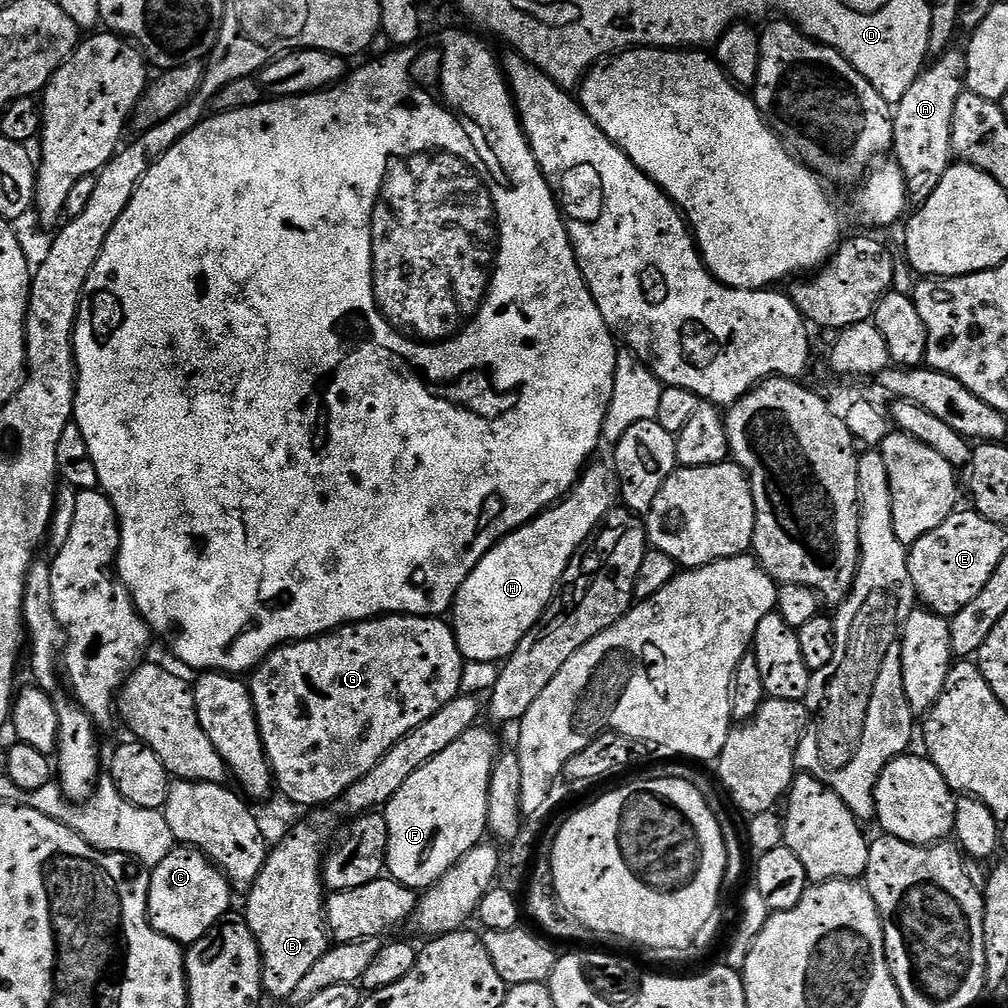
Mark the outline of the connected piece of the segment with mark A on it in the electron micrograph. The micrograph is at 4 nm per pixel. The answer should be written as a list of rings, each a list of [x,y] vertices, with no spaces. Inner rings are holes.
[[[949,50],[943,56],[935,57],[934,62],[929,63],[921,71],[920,76],[906,90],[906,95],[902,97],[902,102],[894,106],[892,113],[892,147],[891,155],[895,164],[902,170],[904,185],[908,191],[909,201],[913,205],[919,206],[938,190],[938,182],[946,174],[946,170],[953,163],[954,153],[952,150],[952,123],[954,122],[954,102],[958,102],[960,93],[965,91],[966,77],[968,74],[968,57],[963,51]]]

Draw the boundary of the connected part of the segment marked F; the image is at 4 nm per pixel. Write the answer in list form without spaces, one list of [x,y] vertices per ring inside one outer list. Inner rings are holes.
[[[483,726],[472,728],[458,742],[446,746],[438,758],[430,758],[422,770],[410,774],[402,790],[390,798],[383,809],[388,827],[388,863],[386,872],[391,879],[413,890],[427,890],[437,884],[467,852],[485,839],[488,832],[488,791],[490,774],[496,765],[496,736]]]

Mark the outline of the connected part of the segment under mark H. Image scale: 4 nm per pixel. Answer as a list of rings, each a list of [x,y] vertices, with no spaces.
[[[595,464],[585,467],[576,482],[576,487],[559,504],[553,504],[539,516],[535,516],[531,522],[515,528],[509,536],[495,544],[484,555],[482,562],[474,566],[466,582],[462,582],[462,586],[456,591],[456,602],[452,605],[450,623],[452,631],[456,633],[458,650],[465,661],[495,664],[507,660],[522,642],[522,638],[526,638],[528,631],[539,622],[544,611],[553,603],[568,563],[591,538],[596,527],[604,520],[604,515],[614,507],[613,477],[610,472],[608,477],[608,472],[602,465]]]

